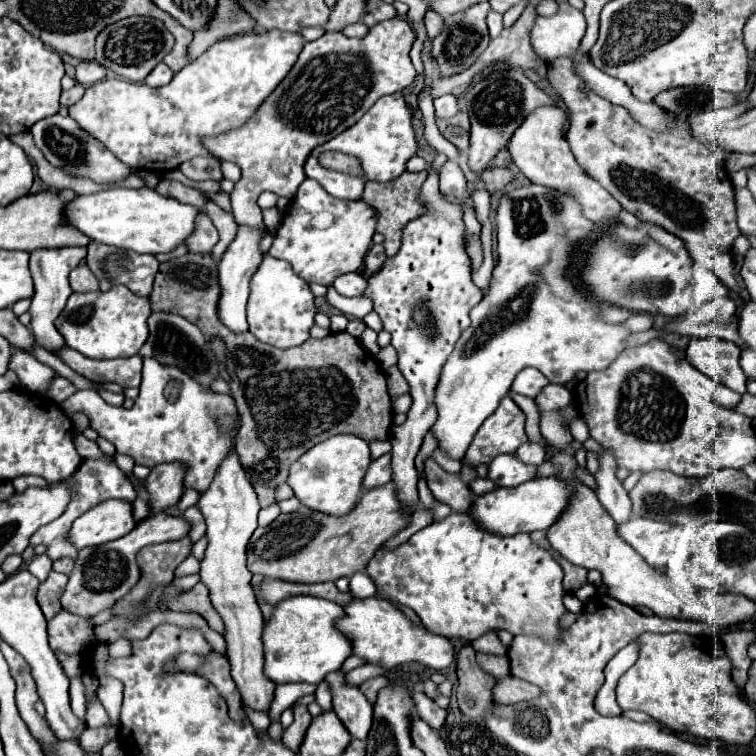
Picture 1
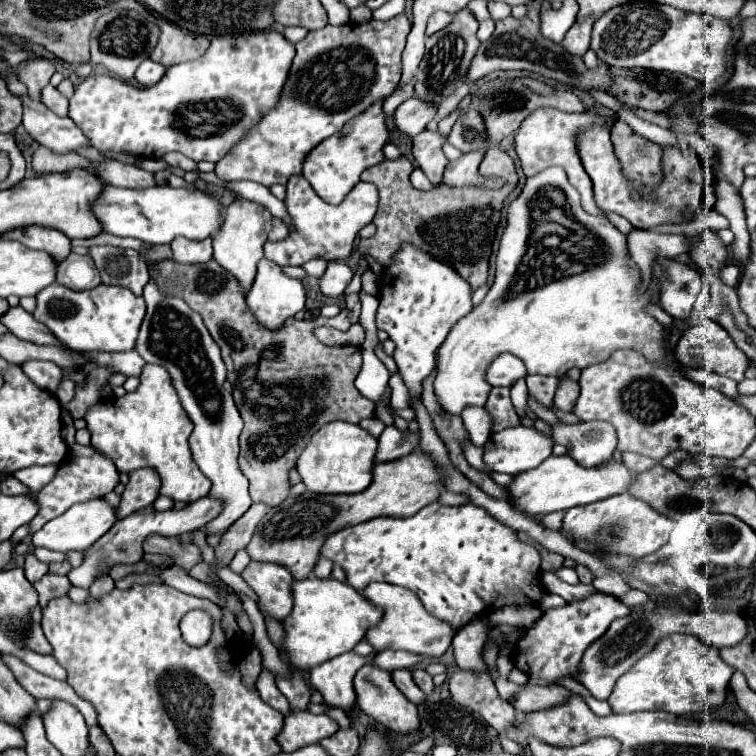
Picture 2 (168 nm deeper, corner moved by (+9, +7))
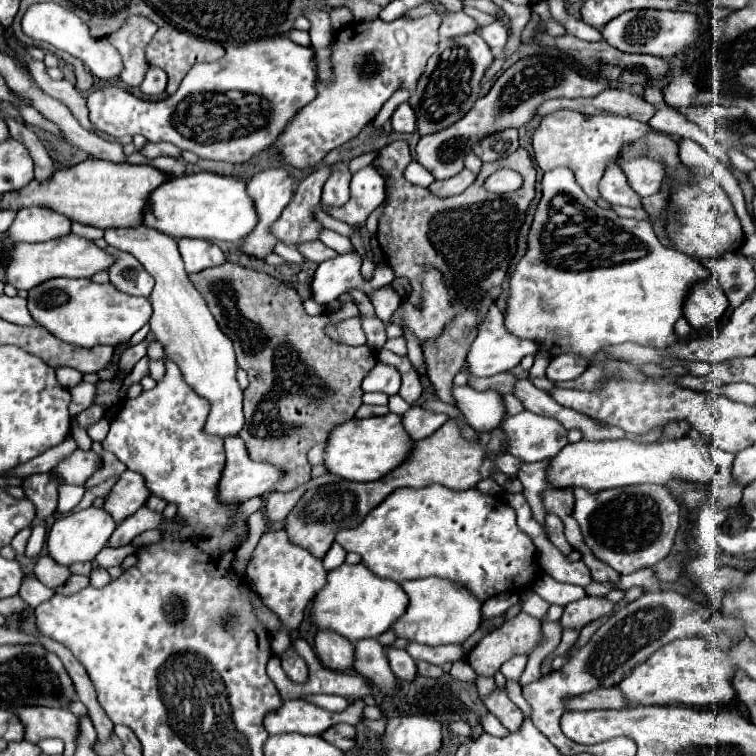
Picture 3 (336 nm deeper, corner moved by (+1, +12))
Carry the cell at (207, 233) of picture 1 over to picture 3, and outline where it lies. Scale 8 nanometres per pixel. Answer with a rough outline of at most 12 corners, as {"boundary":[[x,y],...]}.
{"boundary":[[181,238],[187,274],[225,262],[219,246]]}

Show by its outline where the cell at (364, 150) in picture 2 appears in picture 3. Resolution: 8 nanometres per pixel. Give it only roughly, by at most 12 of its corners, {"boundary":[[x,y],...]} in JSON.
{"boundary":[[345,162],[333,166],[323,188],[321,206],[349,202],[351,172]]}

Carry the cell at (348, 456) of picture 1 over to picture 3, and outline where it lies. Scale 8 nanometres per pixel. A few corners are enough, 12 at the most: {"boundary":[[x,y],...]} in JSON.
{"boundary":[[399,414],[337,426],[325,466],[345,480],[383,478],[415,442]]}

